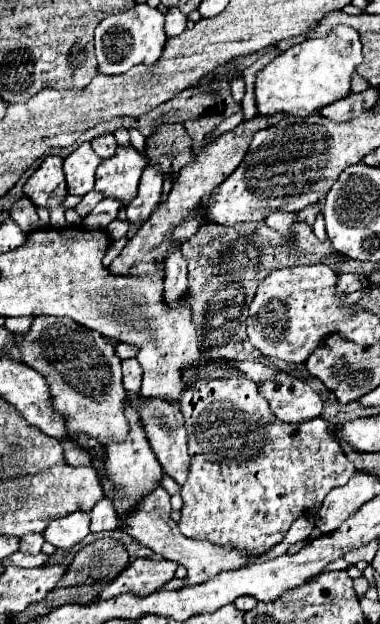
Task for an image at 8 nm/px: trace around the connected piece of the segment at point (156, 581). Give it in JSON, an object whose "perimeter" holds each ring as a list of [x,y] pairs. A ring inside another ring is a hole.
{"perimeter":[[[136,559],[112,581],[104,583],[104,589],[96,599],[100,601],[100,599],[116,597],[120,593],[134,593],[134,595],[146,597],[148,593],[158,591],[168,579],[172,579],[176,567],[178,563],[168,559],[160,559],[160,561]]]}

